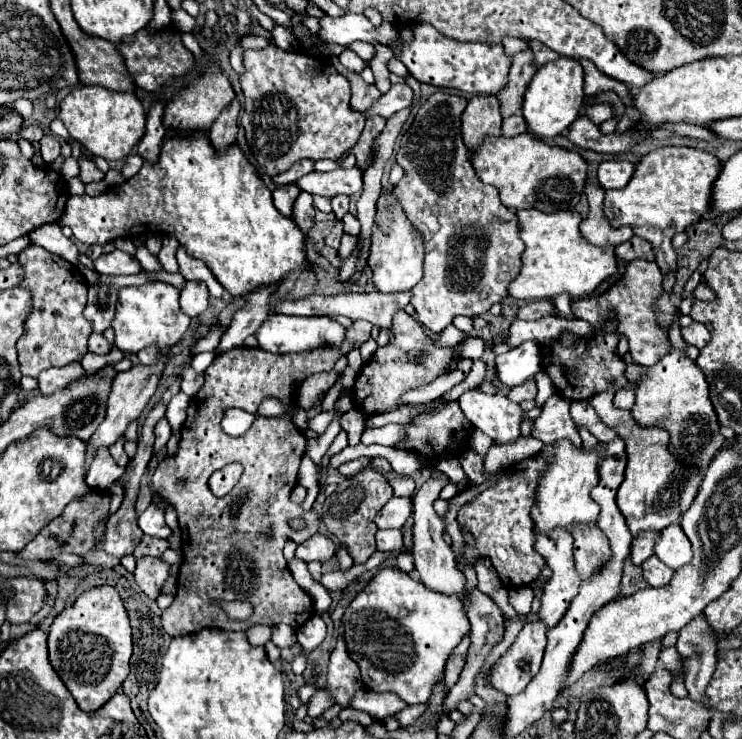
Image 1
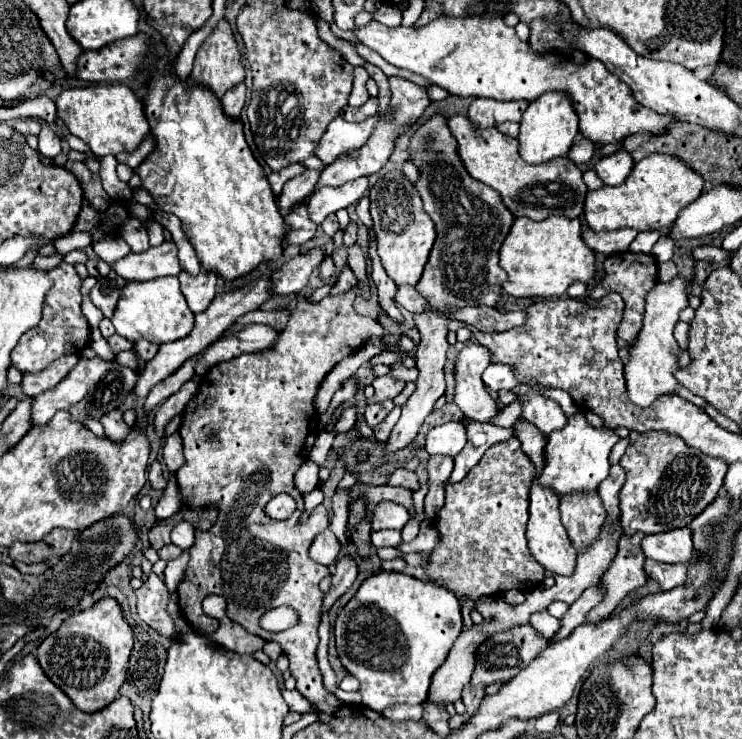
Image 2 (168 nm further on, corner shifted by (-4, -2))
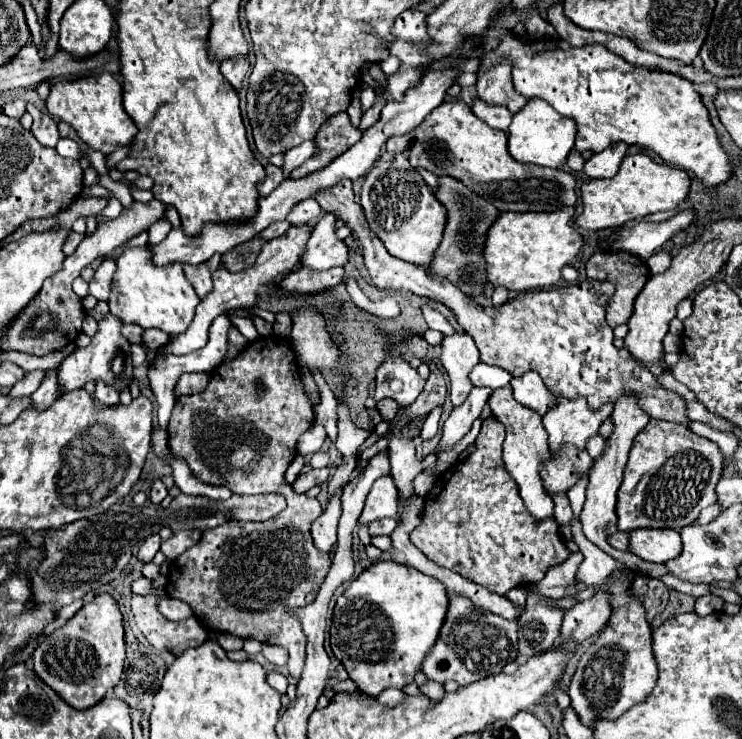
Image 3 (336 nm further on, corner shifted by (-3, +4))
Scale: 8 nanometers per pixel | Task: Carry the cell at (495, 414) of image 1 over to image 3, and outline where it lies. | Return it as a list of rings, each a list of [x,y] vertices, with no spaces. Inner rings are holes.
[[[454,332],[444,336],[442,344],[442,368],[452,382],[450,400],[454,406],[460,406],[472,390],[472,382],[468,382],[468,370],[480,362],[478,348],[474,340],[466,332]]]

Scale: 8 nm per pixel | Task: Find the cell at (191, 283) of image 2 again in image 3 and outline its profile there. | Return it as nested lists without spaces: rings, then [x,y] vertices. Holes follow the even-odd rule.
[[[214,254],[210,260],[196,264],[196,266],[184,264],[184,274],[200,298],[204,298],[212,290],[212,272],[218,266],[220,266],[220,254]]]

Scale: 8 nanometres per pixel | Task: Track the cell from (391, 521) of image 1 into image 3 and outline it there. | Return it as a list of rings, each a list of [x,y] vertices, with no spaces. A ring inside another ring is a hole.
[[[390,476],[378,478],[364,502],[364,510],[360,514],[360,524],[370,524],[378,518],[396,518],[398,516],[398,494]]]

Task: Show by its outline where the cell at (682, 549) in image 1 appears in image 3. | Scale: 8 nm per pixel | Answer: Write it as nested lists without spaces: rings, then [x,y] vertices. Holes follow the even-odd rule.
[[[640,528],[630,532],[630,546],[628,552],[636,554],[646,562],[668,562],[680,556],[682,540],[676,530],[650,530]]]

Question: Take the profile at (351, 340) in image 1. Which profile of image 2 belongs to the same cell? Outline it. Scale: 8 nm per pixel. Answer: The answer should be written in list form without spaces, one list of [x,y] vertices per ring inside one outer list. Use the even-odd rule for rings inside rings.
[[[351,286],[347,292],[339,296],[327,296],[319,304],[311,306],[307,302],[299,302],[289,318],[287,328],[281,332],[281,340],[277,340],[277,348],[269,348],[269,352],[253,352],[243,354],[227,362],[227,366],[219,364],[209,368],[207,372],[223,372],[217,380],[205,376],[199,384],[197,394],[189,400],[183,412],[181,422],[181,438],[183,438],[183,456],[185,464],[177,470],[179,492],[185,508],[201,510],[207,506],[217,506],[219,514],[215,524],[209,530],[195,530],[195,544],[189,548],[191,560],[187,566],[187,574],[177,588],[179,606],[183,618],[197,630],[205,634],[213,634],[219,628],[219,620],[207,616],[201,610],[201,602],[209,594],[219,594],[227,600],[227,616],[261,636],[263,640],[275,640],[281,644],[283,654],[291,660],[291,674],[297,680],[297,690],[317,706],[319,712],[335,714],[343,702],[329,694],[323,686],[323,678],[317,666],[315,650],[319,644],[317,628],[321,616],[323,594],[319,590],[319,582],[329,574],[329,570],[307,556],[307,550],[313,538],[329,526],[329,516],[325,506],[317,506],[305,524],[299,524],[299,516],[303,512],[303,496],[295,488],[293,476],[307,462],[307,454],[311,452],[317,438],[317,412],[313,410],[313,398],[321,384],[321,380],[333,370],[337,362],[361,350],[371,338],[383,338],[385,328],[377,324],[373,318],[359,316],[353,310],[353,300],[359,292],[359,286]],[[277,494],[289,494],[297,502],[297,510],[287,520],[275,520],[265,516],[265,504]],[[277,606],[291,606],[299,616],[299,622],[283,632],[267,632],[259,626],[259,618]]]

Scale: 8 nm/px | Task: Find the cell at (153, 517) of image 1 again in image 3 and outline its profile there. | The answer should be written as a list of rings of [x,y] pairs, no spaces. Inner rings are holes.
[[[152,534],[152,536],[148,536],[146,540],[144,540],[144,544],[140,546],[140,550],[138,550],[138,560],[142,562],[142,564],[148,564],[148,562],[152,562],[152,558],[154,558],[154,554],[160,550],[160,536],[158,534]]]

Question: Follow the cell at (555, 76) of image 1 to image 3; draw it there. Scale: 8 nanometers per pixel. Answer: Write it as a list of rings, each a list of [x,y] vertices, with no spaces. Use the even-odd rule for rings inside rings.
[[[530,100],[524,110],[514,114],[508,130],[508,152],[516,162],[536,164],[544,168],[560,168],[574,148],[576,122],[572,118],[560,116],[548,102]]]

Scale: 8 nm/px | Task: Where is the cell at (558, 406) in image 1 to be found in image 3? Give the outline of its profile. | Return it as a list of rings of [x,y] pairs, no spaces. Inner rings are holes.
[[[528,370],[526,374],[512,378],[510,386],[514,388],[514,398],[538,414],[546,414],[548,406],[552,406],[552,394],[546,390],[544,382],[540,382],[540,376],[534,370]]]

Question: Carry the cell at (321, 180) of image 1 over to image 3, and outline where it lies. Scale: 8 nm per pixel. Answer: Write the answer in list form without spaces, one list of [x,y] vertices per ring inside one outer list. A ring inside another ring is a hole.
[[[306,198],[304,202],[296,204],[296,206],[290,210],[290,214],[288,214],[286,222],[290,222],[292,226],[310,224],[312,220],[316,220],[316,218],[320,216],[320,212],[322,212],[322,210],[320,210],[320,206],[316,206],[314,198]]]

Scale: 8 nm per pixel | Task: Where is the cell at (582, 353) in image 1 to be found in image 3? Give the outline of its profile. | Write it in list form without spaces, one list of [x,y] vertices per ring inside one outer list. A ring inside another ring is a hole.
[[[348,178],[328,190],[320,190],[318,194],[314,194],[314,200],[320,204],[322,212],[340,210],[340,218],[358,236],[366,268],[378,288],[406,290],[448,306],[464,332],[474,338],[482,362],[490,366],[500,366],[512,376],[520,376],[528,368],[532,368],[540,374],[542,382],[552,394],[564,394],[566,398],[584,396],[588,400],[588,406],[592,408],[600,408],[608,400],[616,402],[616,398],[620,398],[620,394],[628,390],[636,394],[640,408],[650,418],[672,420],[678,424],[688,422],[684,414],[684,400],[678,394],[664,390],[648,372],[648,368],[636,362],[636,358],[632,358],[628,350],[618,350],[614,346],[612,328],[604,318],[608,298],[614,290],[610,282],[584,280],[550,290],[522,292],[500,308],[484,308],[474,298],[462,294],[462,290],[446,278],[428,272],[428,266],[418,266],[390,256],[384,244],[368,228],[362,206],[354,202],[352,182]]]

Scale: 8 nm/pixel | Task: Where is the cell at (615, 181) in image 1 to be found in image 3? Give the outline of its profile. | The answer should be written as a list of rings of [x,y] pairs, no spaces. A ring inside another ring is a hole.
[[[614,142],[606,150],[592,154],[592,158],[584,166],[584,174],[588,178],[610,178],[618,172],[622,158],[626,156],[628,146],[624,142]]]

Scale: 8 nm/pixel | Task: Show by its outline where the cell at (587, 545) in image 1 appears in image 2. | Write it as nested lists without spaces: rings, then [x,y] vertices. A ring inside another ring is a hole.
[[[597,492],[585,496],[585,500],[561,500],[559,510],[575,550],[585,552],[597,540],[607,518],[601,500],[597,500]]]

